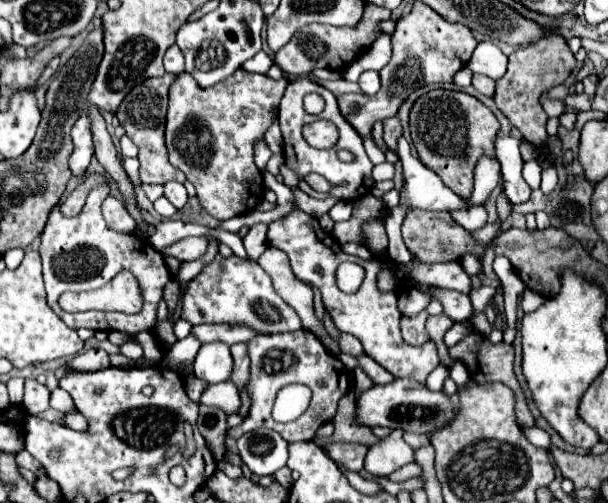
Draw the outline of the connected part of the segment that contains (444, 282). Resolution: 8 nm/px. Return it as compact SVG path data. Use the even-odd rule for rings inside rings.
M413 258L407 266L415 266L415 280L421 280L429 286L451 288L459 292L471 290L471 278L461 270L459 262L445 262L445 264L421 264Z

